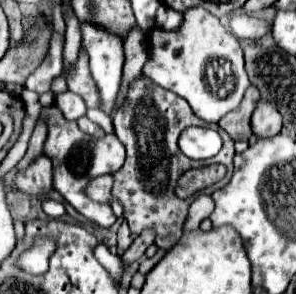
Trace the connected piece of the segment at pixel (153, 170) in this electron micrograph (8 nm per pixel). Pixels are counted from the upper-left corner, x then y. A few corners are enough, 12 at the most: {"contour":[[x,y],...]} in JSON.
{"contour":[[145,77],[113,117],[127,149],[113,197],[129,229],[179,241],[193,169],[177,139],[203,121]]}

